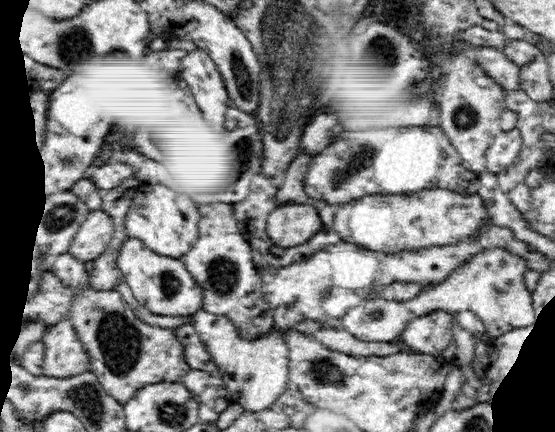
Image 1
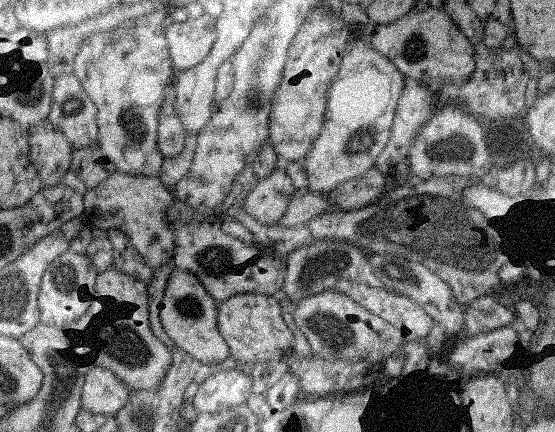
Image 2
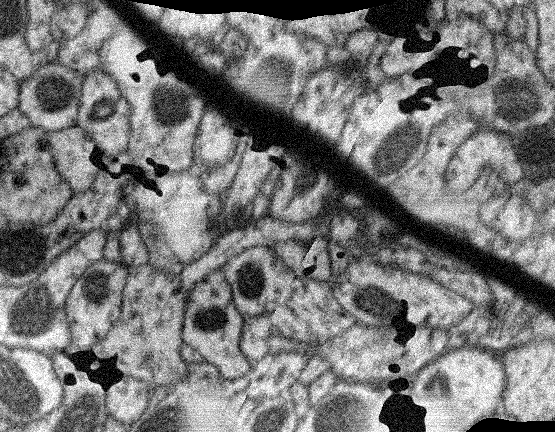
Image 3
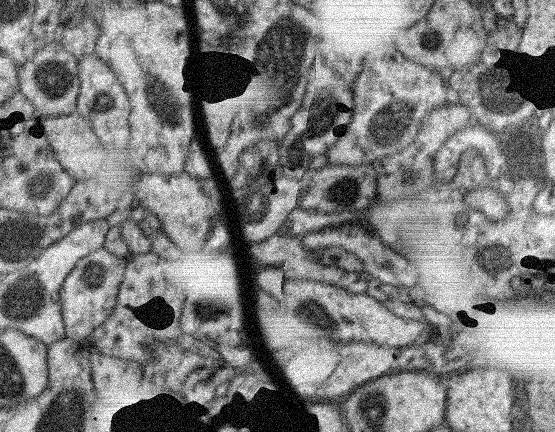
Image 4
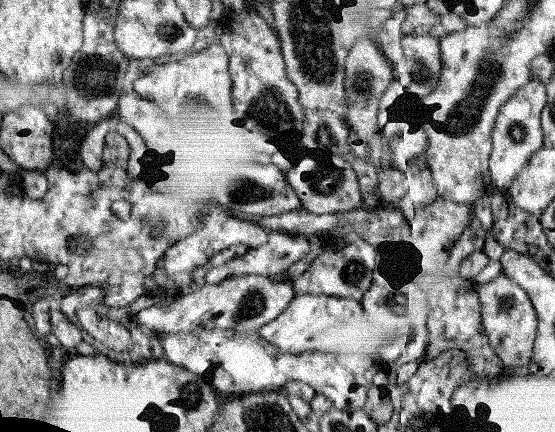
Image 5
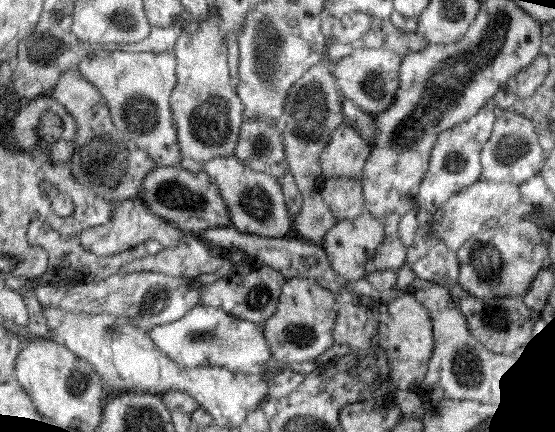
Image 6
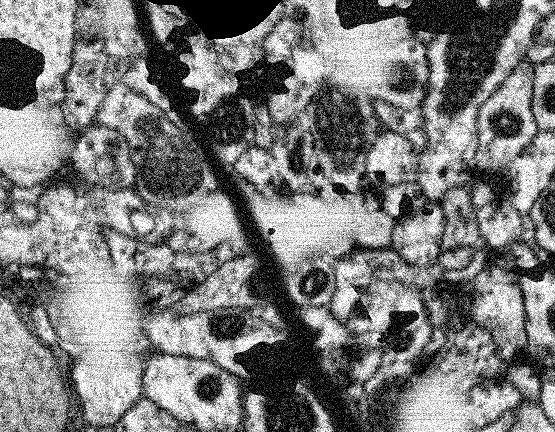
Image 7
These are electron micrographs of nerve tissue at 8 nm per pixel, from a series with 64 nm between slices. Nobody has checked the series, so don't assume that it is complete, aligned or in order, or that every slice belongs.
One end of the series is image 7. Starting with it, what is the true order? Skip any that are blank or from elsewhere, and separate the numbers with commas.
7, 6, 5, 4, 3, 2, 1

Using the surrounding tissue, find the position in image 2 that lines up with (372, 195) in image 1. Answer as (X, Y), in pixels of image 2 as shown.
(317, 127)

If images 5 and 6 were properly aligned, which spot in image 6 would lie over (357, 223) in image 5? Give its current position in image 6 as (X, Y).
(274, 248)

